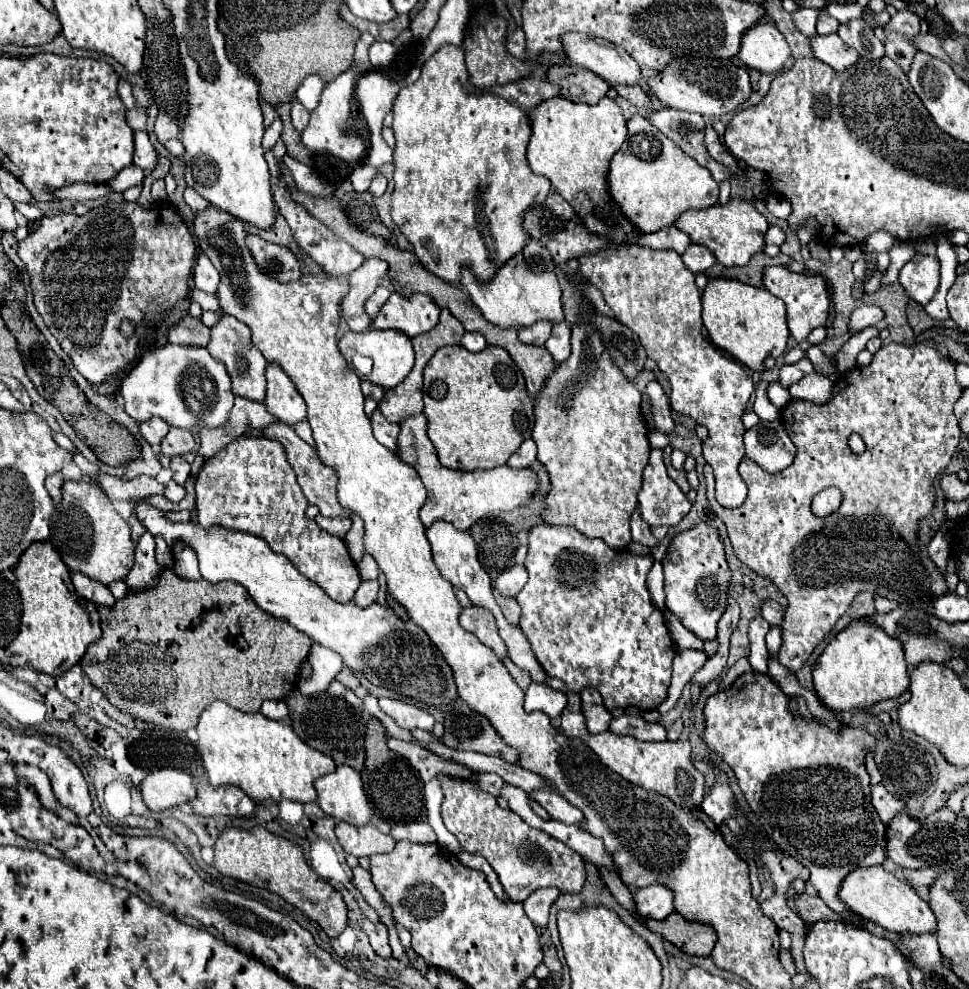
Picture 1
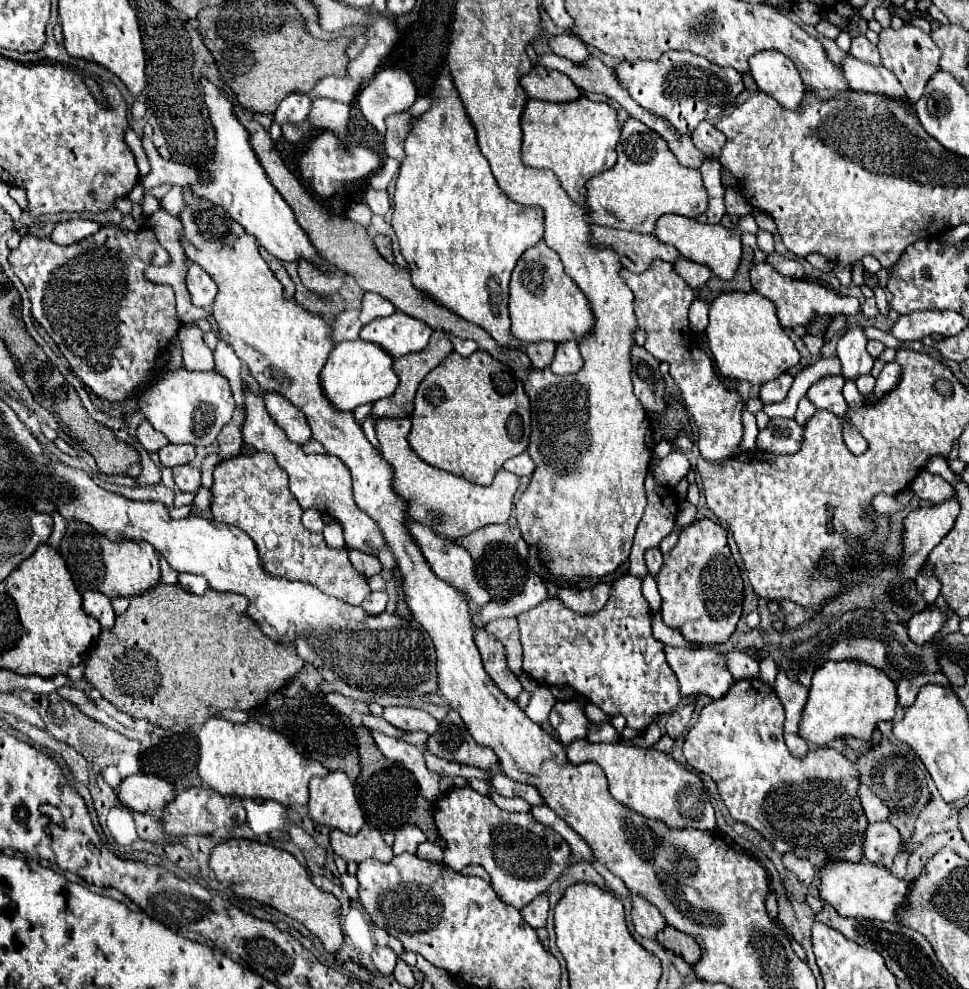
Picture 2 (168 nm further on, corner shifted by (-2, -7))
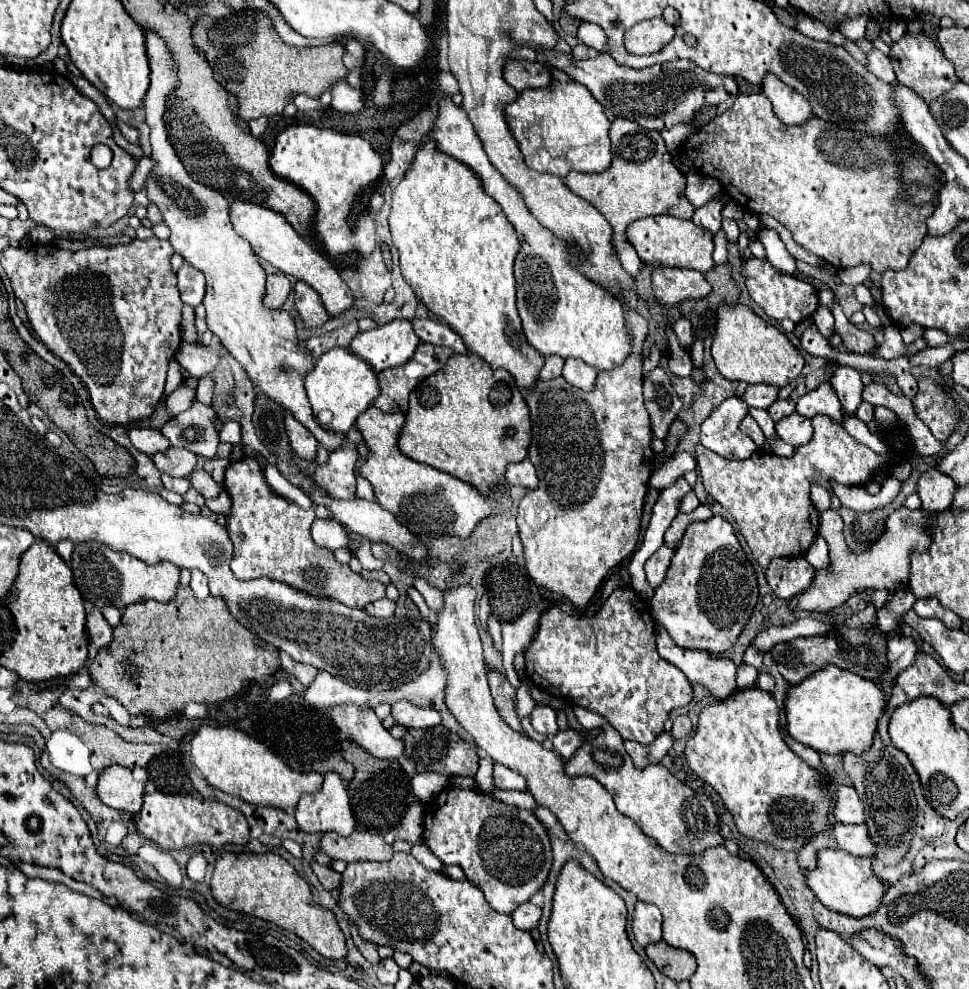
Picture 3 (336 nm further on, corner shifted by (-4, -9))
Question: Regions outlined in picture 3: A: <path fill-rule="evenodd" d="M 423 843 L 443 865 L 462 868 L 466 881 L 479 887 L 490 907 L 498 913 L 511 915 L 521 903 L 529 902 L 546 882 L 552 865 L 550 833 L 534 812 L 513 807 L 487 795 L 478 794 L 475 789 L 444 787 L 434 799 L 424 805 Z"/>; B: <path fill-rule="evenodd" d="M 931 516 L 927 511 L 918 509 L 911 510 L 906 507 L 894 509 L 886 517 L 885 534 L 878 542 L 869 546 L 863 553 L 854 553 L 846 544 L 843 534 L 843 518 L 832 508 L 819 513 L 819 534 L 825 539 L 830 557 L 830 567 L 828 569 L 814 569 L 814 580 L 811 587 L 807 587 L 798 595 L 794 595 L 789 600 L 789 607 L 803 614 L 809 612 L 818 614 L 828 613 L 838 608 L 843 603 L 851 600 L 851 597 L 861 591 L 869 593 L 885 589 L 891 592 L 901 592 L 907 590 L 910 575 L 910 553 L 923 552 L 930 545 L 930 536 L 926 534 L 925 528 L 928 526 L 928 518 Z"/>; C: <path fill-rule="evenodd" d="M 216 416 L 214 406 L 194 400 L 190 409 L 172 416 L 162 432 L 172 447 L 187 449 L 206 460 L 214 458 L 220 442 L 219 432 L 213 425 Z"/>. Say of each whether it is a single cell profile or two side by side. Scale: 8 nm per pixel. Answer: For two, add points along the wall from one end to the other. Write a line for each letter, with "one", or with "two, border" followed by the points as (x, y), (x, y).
A: one
B: one
C: one

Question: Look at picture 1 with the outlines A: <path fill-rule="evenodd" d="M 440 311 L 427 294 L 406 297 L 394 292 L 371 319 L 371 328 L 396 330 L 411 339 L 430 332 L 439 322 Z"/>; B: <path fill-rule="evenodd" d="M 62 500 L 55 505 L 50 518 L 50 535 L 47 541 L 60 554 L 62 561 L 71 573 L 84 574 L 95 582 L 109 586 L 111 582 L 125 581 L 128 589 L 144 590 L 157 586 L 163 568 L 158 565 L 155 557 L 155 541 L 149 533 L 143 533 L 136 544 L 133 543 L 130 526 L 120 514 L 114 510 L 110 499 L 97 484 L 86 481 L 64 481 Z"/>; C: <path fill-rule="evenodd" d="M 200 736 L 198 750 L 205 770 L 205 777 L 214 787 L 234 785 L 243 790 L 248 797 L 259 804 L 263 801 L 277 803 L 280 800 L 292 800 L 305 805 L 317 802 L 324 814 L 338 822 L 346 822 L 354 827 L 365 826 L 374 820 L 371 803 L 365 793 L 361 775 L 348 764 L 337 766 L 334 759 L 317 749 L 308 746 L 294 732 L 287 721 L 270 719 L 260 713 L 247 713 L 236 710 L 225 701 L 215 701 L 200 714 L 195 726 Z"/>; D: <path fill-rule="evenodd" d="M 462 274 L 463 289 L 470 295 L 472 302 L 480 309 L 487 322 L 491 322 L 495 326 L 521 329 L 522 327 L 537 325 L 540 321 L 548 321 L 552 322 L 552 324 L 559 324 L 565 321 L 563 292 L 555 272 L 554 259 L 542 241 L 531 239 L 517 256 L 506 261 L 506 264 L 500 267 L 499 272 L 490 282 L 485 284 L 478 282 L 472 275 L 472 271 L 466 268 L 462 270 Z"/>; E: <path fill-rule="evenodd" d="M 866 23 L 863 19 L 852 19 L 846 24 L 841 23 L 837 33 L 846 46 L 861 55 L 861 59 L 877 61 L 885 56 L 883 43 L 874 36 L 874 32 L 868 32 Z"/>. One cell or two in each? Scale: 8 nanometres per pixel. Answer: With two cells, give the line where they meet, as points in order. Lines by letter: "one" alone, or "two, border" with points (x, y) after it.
A: one
B: two, border (136, 544), (134, 546), (134, 563), (125, 575), (125, 580)
C: two, border (337, 767), (321, 775), (313, 783), (317, 801)
D: one
E: one

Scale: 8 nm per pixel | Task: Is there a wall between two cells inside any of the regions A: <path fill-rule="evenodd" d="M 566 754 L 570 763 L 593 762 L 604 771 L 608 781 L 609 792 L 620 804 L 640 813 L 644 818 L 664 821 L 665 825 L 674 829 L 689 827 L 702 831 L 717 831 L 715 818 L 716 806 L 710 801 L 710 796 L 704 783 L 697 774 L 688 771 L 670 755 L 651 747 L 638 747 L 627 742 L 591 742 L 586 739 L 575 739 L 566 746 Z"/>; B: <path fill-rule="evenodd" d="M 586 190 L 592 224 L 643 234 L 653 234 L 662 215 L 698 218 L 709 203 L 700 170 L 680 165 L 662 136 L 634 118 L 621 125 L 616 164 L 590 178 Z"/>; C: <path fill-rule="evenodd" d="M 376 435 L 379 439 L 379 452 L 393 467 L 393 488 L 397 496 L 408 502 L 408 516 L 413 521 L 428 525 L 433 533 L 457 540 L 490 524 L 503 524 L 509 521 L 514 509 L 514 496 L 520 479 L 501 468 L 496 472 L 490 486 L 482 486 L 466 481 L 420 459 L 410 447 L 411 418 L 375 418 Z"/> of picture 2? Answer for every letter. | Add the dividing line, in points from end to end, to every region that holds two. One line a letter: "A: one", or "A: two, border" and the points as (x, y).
A: one
B: one
C: one

